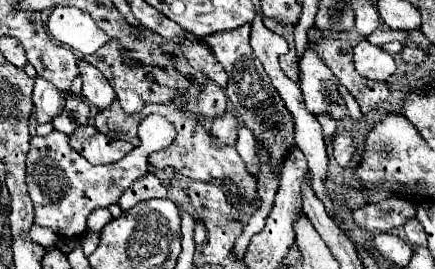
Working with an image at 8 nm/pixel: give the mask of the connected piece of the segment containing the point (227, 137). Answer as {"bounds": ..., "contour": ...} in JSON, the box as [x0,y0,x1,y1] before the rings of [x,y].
{"bounds":[211,112,237,146],"contour":[[[225,112],[223,116],[215,118],[213,120],[213,126],[211,126],[211,134],[215,138],[217,144],[227,144],[227,146],[235,146],[237,144],[237,118],[231,114],[231,112]]]}

